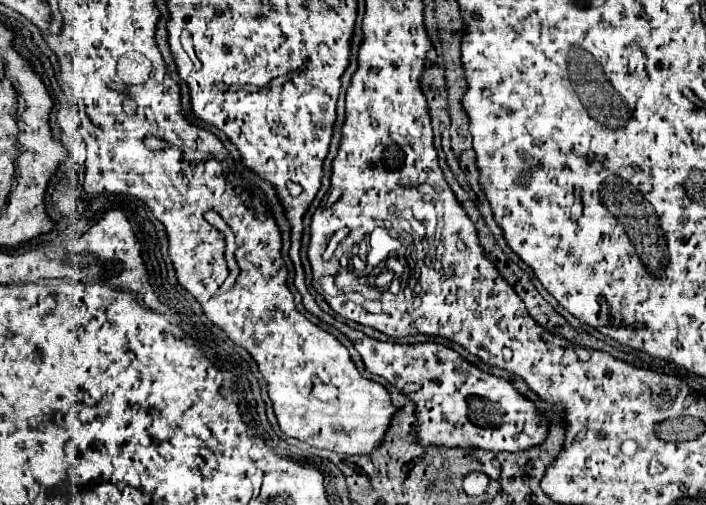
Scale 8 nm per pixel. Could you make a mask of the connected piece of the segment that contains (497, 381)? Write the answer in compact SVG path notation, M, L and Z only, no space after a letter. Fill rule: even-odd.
M291 243L291 259L295 263L295 287L303 297L303 305L309 313L323 319L325 323L337 327L343 335L351 339L355 349L361 353L361 359L369 373L383 375L393 387L403 391L407 385L417 385L417 393L413 393L413 401L417 403L417 439L423 447L463 447L463 449L485 449L485 451L525 451L531 447L541 445L547 439L549 423L541 421L543 413L537 411L535 403L523 397L509 381L485 373L479 367L471 365L463 359L457 351L439 345L439 343L415 343L415 345L401 345L401 343L383 343L367 337L361 331L353 331L349 325L339 323L329 313L321 311L315 299L309 295L305 285L305 271L301 265L301 243ZM469 397L477 397L481 401L479 417L469 417Z

